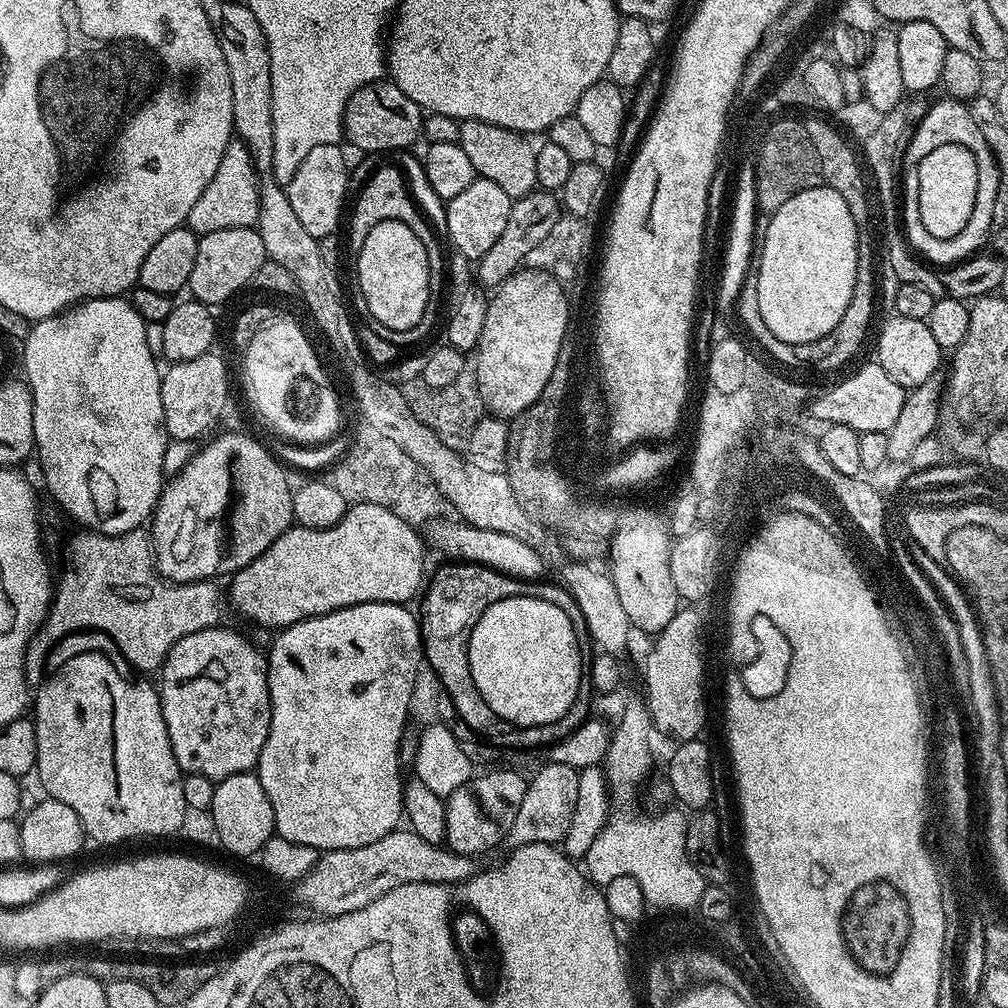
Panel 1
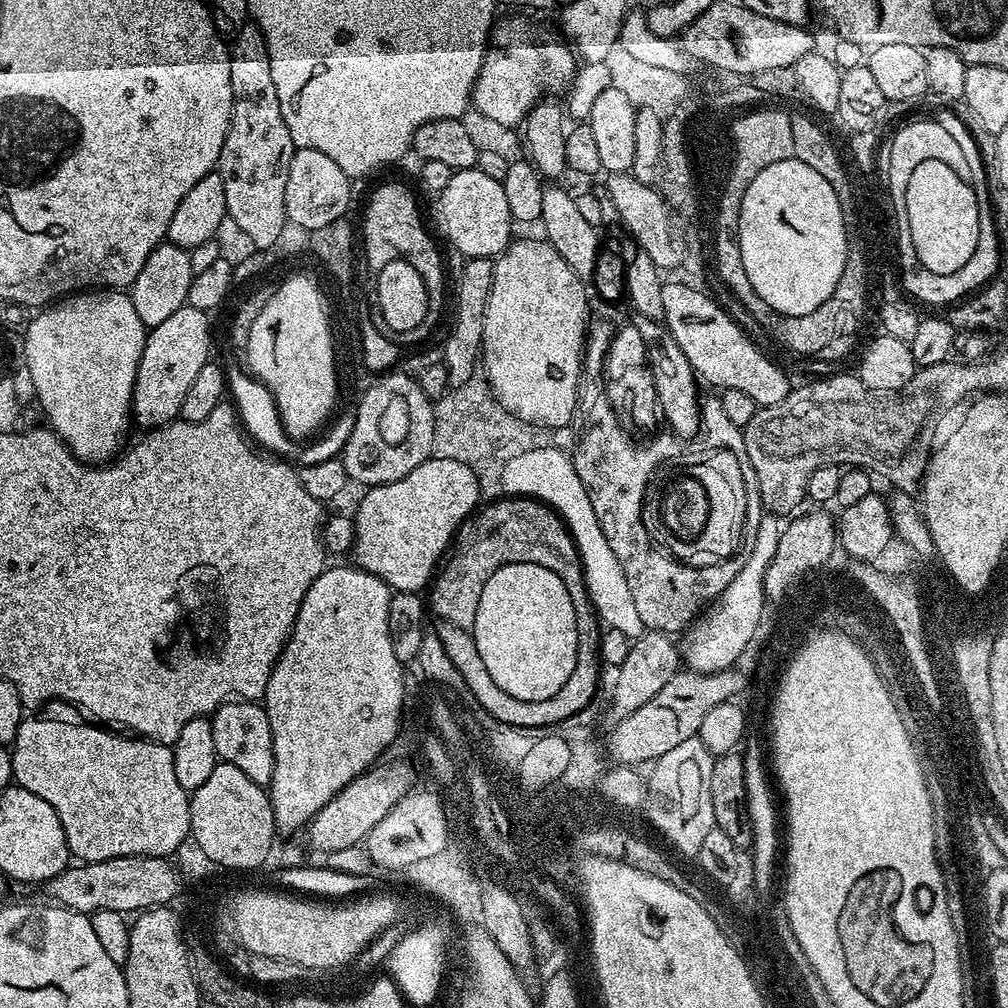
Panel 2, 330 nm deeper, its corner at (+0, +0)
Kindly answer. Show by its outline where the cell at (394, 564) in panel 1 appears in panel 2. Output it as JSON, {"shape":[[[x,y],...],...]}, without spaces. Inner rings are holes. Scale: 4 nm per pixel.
{"shape":[[[429,458],[398,482],[371,485],[354,511],[356,537],[352,539],[350,556],[356,559],[353,560],[355,567],[374,574],[392,592],[419,593],[420,588],[427,589],[442,557],[449,551],[456,532],[474,512],[471,505],[475,499],[475,481],[472,475],[459,471],[458,467],[456,462],[449,459]]]}

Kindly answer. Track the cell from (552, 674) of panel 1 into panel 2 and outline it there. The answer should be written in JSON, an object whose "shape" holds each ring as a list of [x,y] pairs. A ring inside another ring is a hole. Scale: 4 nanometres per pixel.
{"shape":[[[507,564],[490,574],[490,582],[486,582],[480,595],[478,614],[470,633],[487,673],[499,688],[506,690],[510,698],[542,702],[558,694],[558,690],[566,686],[566,678],[574,674],[578,642],[582,639],[582,632],[576,624],[579,623],[574,614],[574,602],[557,569],[546,564]]]}

